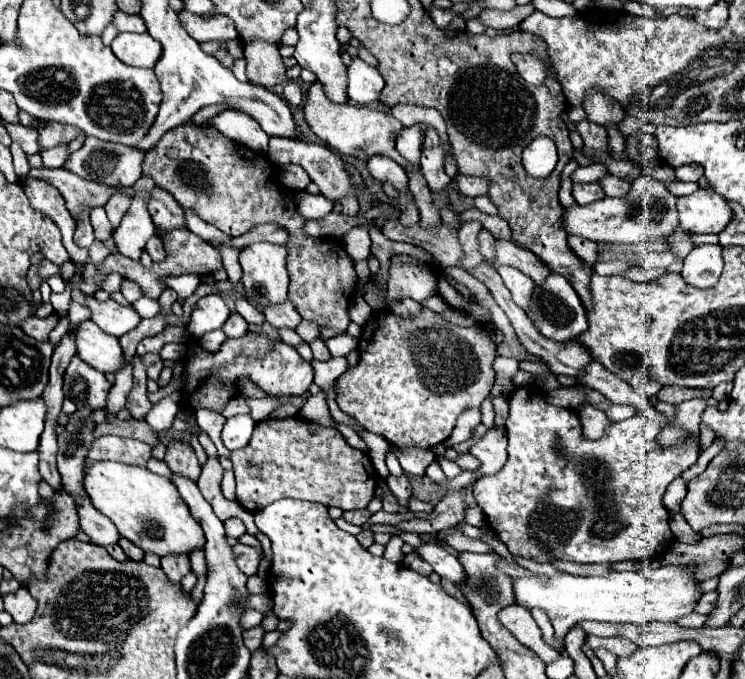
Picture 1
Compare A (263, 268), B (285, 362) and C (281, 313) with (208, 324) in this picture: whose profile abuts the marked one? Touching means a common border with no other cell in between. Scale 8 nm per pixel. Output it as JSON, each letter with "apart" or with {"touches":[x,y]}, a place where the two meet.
{"A":"apart","B":{"touches":[193,336]},"C":"apart"}

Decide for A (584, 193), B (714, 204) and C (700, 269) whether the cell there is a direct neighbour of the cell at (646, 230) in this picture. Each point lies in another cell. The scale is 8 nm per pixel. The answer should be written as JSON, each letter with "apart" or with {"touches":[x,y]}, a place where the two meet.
{"A":{"touches":[591,202]},"B":{"touches":[677,212]},"C":"apart"}

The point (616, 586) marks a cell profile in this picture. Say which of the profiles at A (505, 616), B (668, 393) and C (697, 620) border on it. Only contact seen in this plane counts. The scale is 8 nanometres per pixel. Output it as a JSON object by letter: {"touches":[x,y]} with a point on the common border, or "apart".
{"A":{"touches":[521,605]},"B":"apart","C":{"touches":[684,615]}}

